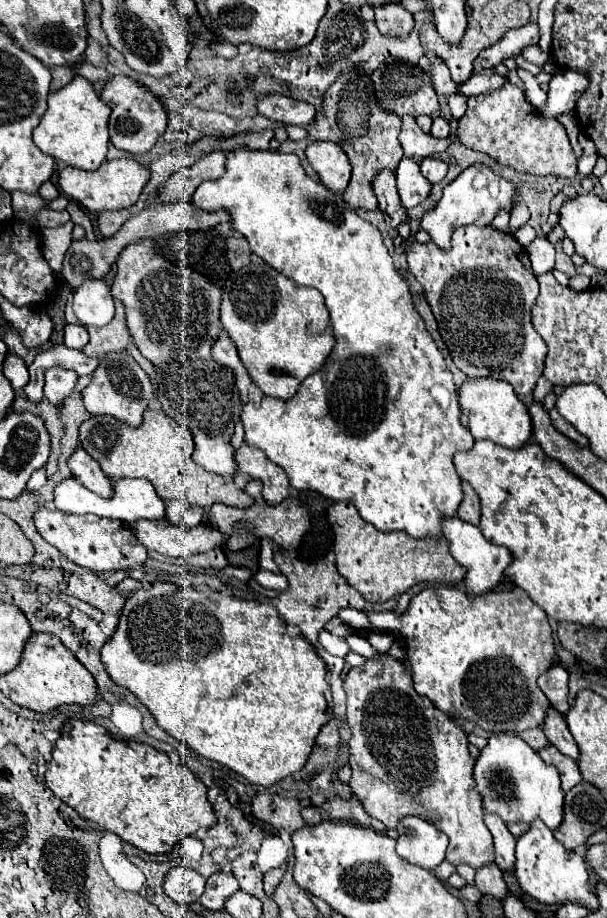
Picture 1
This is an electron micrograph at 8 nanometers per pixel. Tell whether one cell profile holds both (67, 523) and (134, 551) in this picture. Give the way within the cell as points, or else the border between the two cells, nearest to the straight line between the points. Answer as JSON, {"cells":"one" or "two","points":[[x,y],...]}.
{"cells":"one","points":[[106,540],[116,564],[128,563]]}

